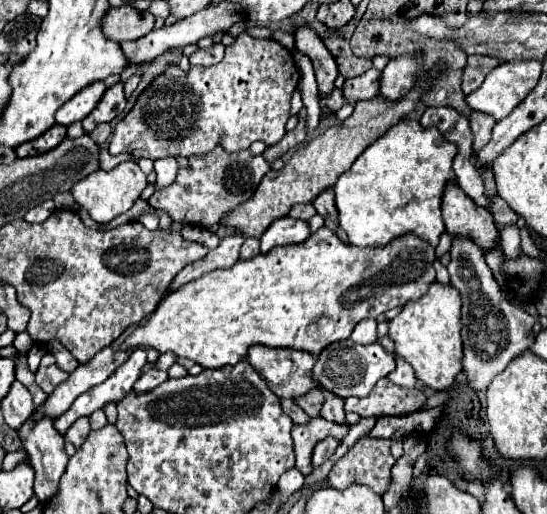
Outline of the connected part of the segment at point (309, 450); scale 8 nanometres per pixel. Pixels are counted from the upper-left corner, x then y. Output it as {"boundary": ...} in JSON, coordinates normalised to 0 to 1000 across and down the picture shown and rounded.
{"boundary":[[[587,811],[569,815],[561,827],[539,827],[532,846],[539,858],[539,909],[561,928],[569,924],[572,909],[569,909],[569,885],[572,885],[572,870],[594,854],[598,846],[612,850],[612,854],[627,854],[634,842],[634,827],[616,827],[616,823],[601,823]]]}

